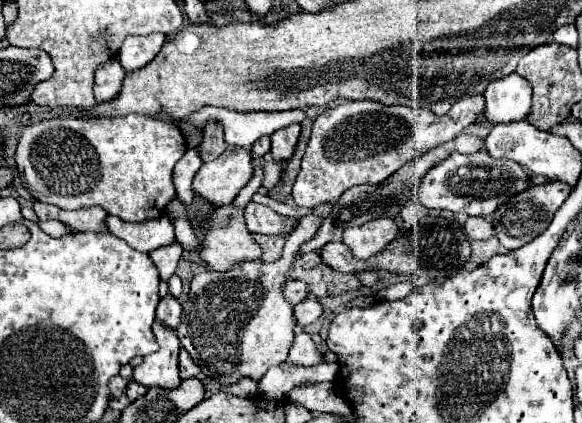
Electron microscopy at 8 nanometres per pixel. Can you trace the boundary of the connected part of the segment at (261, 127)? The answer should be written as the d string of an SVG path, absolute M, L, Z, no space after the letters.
M203 107L187 117L195 127L203 129L209 119L217 121L225 129L225 141L229 145L239 145L249 149L259 137L271 135L277 129L287 127L289 123L301 123L305 119L305 109L299 111L281 111L281 113L237 113L221 107Z

